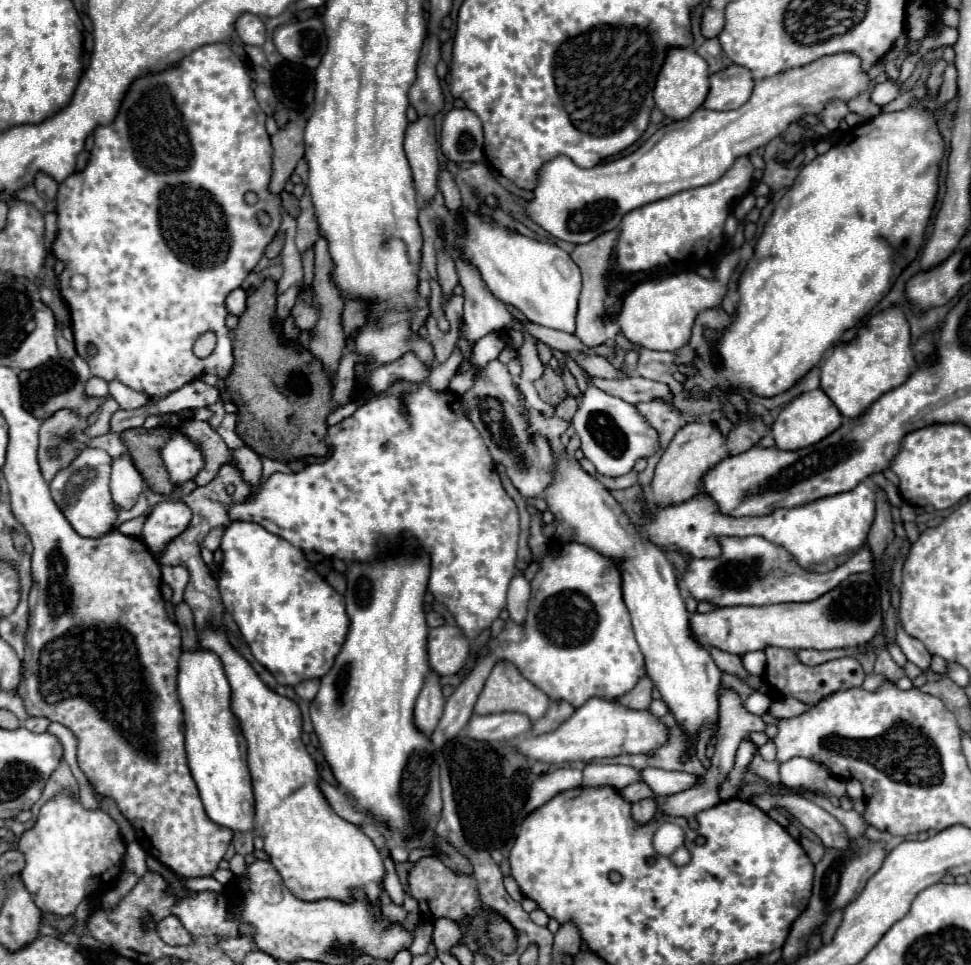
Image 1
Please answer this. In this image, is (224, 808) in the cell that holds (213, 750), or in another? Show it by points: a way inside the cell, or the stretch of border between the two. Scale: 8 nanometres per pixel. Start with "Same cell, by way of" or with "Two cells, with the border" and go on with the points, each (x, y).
Same cell, by way of (222, 779)

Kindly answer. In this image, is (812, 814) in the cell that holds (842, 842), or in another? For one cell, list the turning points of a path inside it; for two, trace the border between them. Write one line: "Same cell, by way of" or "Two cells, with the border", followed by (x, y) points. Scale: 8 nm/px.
Same cell, by way of (833, 823)

